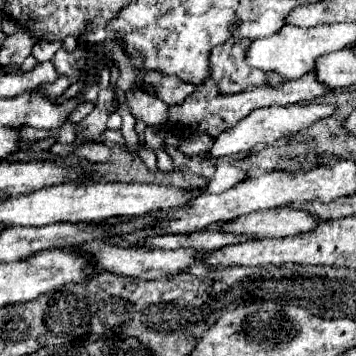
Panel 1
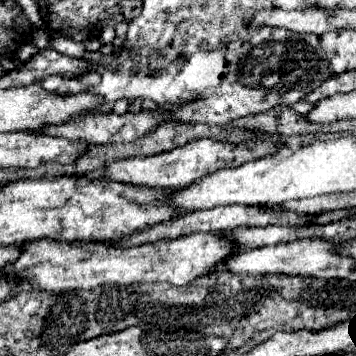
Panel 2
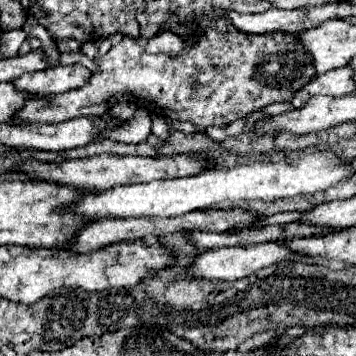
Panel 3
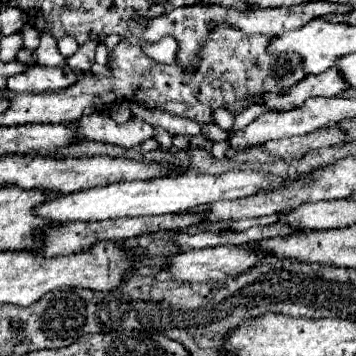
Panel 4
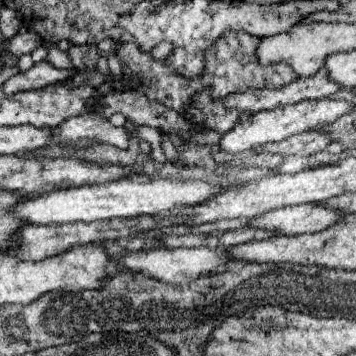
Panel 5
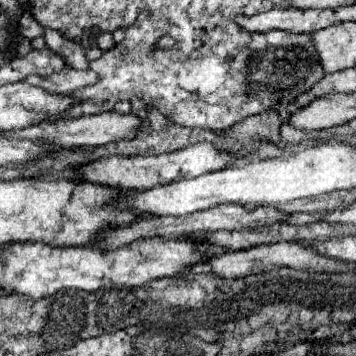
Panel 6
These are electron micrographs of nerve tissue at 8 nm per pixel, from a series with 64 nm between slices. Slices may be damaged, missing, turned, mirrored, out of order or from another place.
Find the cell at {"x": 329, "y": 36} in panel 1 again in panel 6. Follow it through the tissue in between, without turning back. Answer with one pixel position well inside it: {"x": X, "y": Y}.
{"x": 344, "y": 46}

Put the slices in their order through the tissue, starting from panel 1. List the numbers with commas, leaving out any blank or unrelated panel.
1, 5, 4, 3, 6, 2

